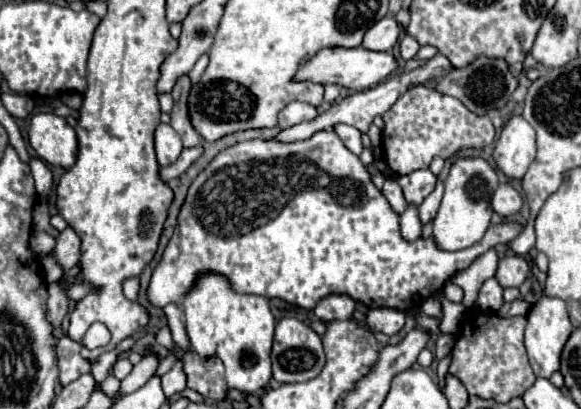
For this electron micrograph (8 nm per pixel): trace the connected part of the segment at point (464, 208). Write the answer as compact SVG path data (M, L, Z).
M459 158L445 180L441 208L433 220L433 238L439 250L463 250L483 238L493 214L491 188L497 188L497 174L483 158Z

